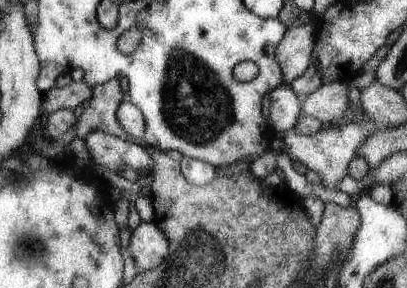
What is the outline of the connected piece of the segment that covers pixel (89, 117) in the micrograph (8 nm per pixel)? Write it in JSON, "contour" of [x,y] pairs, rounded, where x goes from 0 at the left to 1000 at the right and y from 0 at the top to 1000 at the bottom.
{"contour":[[[283,271],[226,306],[219,372],[174,444],[189,476],[206,483],[221,458],[248,455],[312,490],[312,465],[285,406],[290,368],[314,337],[292,285]]]}

